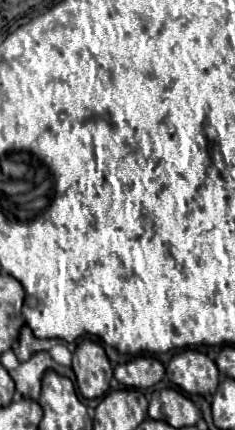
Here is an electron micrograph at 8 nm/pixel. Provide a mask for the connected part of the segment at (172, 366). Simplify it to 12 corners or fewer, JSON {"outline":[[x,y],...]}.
{"outline":[[205,353],[173,355],[167,377],[191,395],[215,393],[217,365]]}

